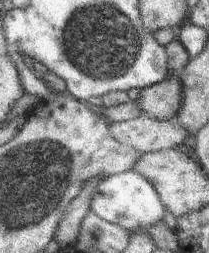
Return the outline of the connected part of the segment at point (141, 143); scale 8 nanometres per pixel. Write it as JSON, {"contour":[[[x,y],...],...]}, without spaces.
{"contour":[[[141,115],[133,120],[112,123],[109,130],[112,138],[143,153],[173,149],[190,136],[184,126],[178,124],[177,117],[156,120]]]}

